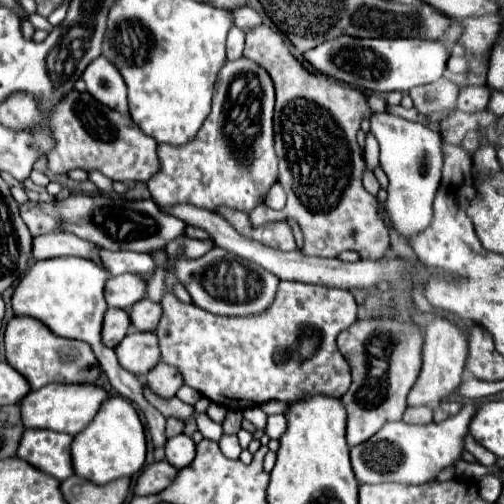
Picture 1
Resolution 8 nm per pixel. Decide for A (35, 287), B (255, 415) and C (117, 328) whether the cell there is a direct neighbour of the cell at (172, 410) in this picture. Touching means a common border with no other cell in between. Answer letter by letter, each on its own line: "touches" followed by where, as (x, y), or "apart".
A: touches (152, 404)
B: apart
C: apart

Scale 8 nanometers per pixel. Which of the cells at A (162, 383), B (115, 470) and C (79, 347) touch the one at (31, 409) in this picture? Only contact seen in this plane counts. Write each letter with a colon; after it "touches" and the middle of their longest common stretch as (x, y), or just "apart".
A: apart
B: touches (92, 418)
C: touches (65, 384)

